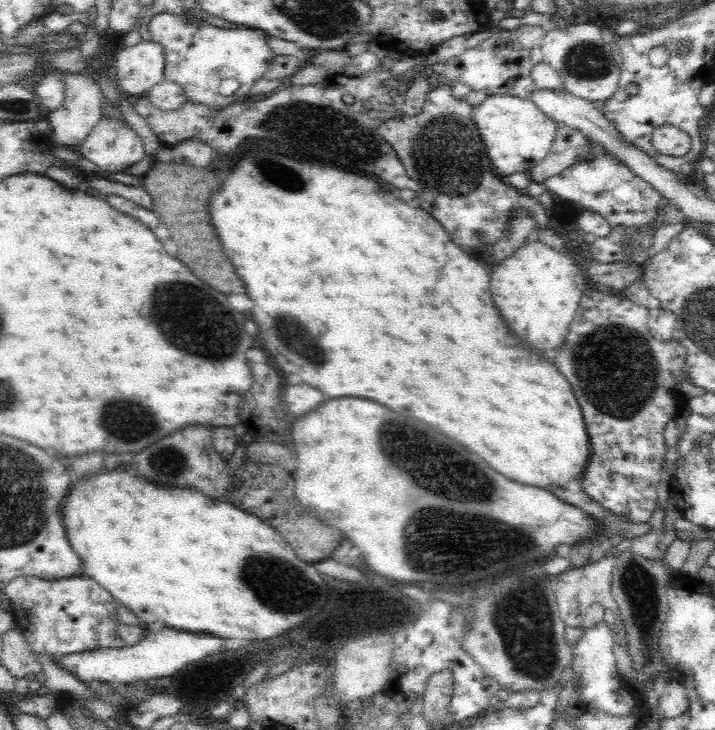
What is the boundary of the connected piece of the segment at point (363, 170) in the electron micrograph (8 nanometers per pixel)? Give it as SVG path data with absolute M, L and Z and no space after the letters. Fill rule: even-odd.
M372 71L366 73L366 76L336 76L330 82L322 82L322 84L312 84L312 86L294 86L288 88L284 92L272 92L269 97L263 101L252 102L251 104L230 104L228 106L218 106L211 108L197 102L187 102L181 109L176 111L162 111L155 108L146 96L141 96L131 100L136 112L144 117L149 127L158 136L162 144L173 147L182 139L187 139L198 135L202 141L206 141L214 152L226 155L229 152L236 152L241 148L244 138L264 138L268 142L274 142L274 148L278 148L284 154L292 154L292 158L304 160L304 162L324 162L328 166L340 166L348 172L354 174L376 174L378 178L382 178L384 182L392 183L399 190L410 188L418 194L424 194L425 188L420 186L415 180L412 180L406 172L404 163L400 161L400 157L396 154L394 147L378 133L380 126L386 120L394 118L394 106L390 104L390 96L386 90L380 88L380 84L376 84L378 88L374 88L372 80ZM384 96L388 96L388 104L380 102Z

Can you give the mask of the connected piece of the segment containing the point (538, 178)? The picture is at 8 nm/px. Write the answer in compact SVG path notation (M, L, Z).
M559 124L548 154L528 171L528 177L542 185L547 178L558 176L570 166L590 160L592 150L594 145L586 135L578 129Z

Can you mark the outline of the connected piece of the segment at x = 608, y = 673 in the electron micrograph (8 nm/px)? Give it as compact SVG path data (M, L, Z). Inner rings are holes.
M603 620L585 629L584 634L574 644L572 648L572 651L574 651L572 668L577 677L572 678L572 680L574 679L575 683L583 684L582 708L596 707L597 709L608 711L608 713L620 714L620 712L626 712L626 710L616 710L616 708L624 708L624 706L618 706L620 698L618 698L616 690L620 686L620 681L624 678L616 674L615 659L612 654L613 633L610 627L608 622Z

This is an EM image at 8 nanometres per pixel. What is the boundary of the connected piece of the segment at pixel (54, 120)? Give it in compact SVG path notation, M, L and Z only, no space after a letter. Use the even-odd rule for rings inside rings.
M63 73L61 81L64 87L64 98L62 104L54 111L50 111L47 120L52 128L52 135L49 139L52 142L76 149L76 147L86 138L86 135L97 126L97 122L102 117L102 107L104 95L98 88L94 73Z

